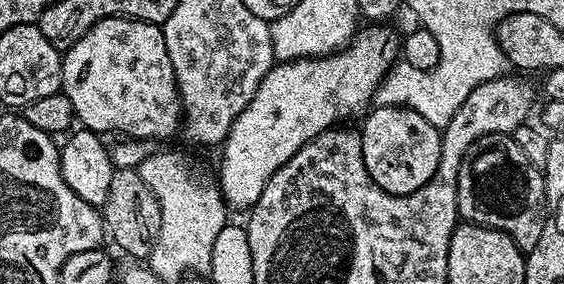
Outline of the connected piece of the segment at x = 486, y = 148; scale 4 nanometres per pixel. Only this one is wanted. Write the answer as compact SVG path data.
M495 132L492 136L477 138L463 155L455 191L459 216L466 223L504 232L524 253L537 246L547 206L543 174L529 162L529 158L525 158L514 135Z

